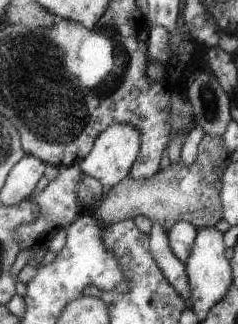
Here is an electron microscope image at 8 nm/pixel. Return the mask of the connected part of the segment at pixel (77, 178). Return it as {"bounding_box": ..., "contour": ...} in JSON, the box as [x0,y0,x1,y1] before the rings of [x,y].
{"bounding_box":[17,164,84,266],"contour":[[[77,164],[69,167],[60,167],[59,170],[60,174],[56,180],[50,181],[42,192],[36,192],[35,194],[32,192],[28,198],[34,199],[40,207],[40,214],[37,220],[33,223],[24,223],[17,228],[17,241],[19,242],[20,248],[21,250],[32,248],[33,251],[29,263],[34,263],[36,266],[40,265],[37,264],[35,252],[40,247],[48,248],[48,244],[54,236],[54,233],[60,229],[69,227],[76,220],[76,217],[79,216],[80,212],[82,212],[83,205],[77,197],[77,188],[84,177],[83,172]]]}

